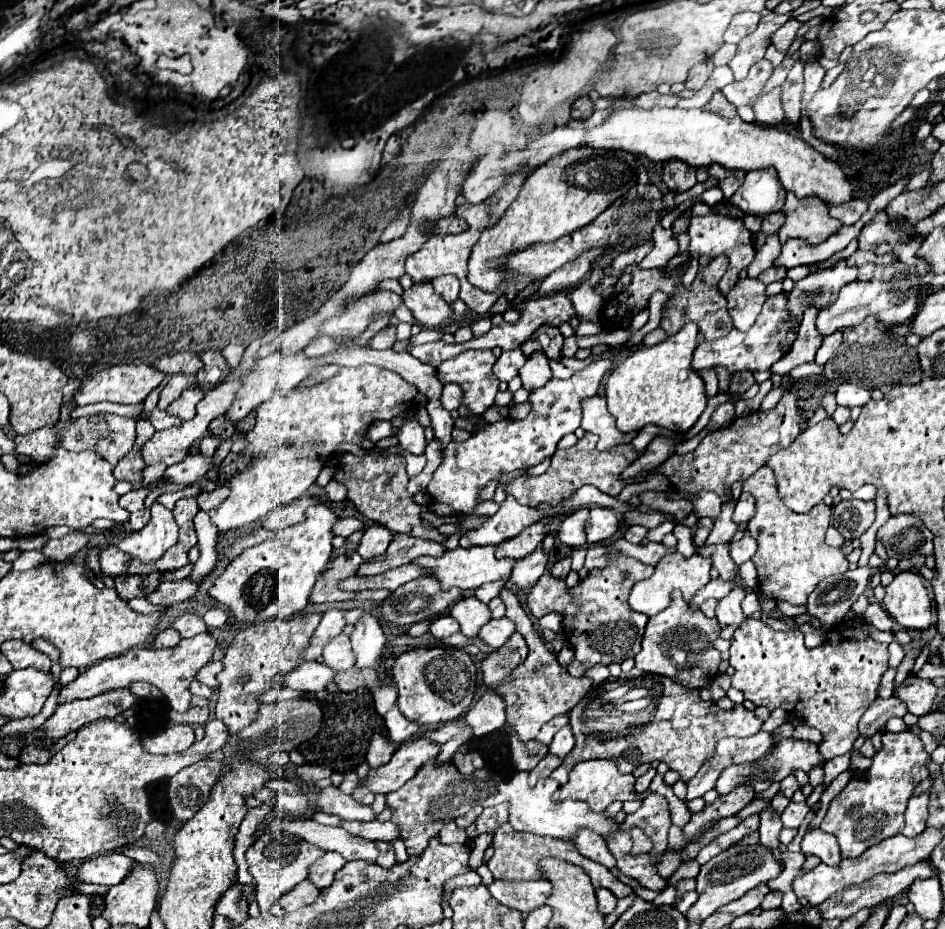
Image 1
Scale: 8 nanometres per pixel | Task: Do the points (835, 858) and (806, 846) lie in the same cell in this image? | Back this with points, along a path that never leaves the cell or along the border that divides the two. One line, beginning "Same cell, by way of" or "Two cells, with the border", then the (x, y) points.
Same cell, by way of (829, 861), (824, 855)

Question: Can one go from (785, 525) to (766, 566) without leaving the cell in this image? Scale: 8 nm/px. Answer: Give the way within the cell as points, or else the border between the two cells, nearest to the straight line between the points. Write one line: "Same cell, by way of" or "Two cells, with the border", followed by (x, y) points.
Same cell, by way of (789, 552)

